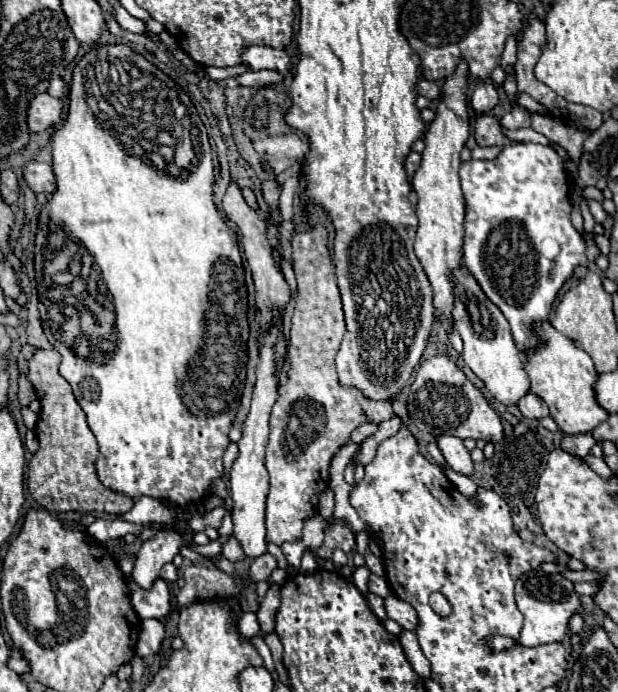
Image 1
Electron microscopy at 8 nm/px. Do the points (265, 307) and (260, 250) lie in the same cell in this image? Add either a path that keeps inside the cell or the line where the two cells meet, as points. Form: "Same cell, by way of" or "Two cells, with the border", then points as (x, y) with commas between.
Same cell, by way of (263, 279)

